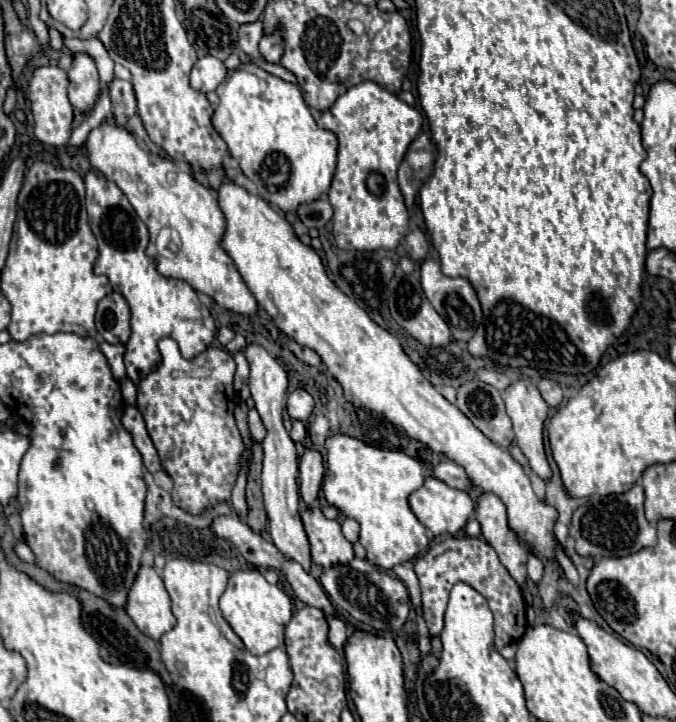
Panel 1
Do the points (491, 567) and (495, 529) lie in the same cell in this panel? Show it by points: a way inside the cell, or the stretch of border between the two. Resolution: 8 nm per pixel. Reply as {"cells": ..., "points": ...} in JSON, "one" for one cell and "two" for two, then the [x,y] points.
{"cells":"two","points":[[482,536],[495,549],[500,562],[521,588]]}

